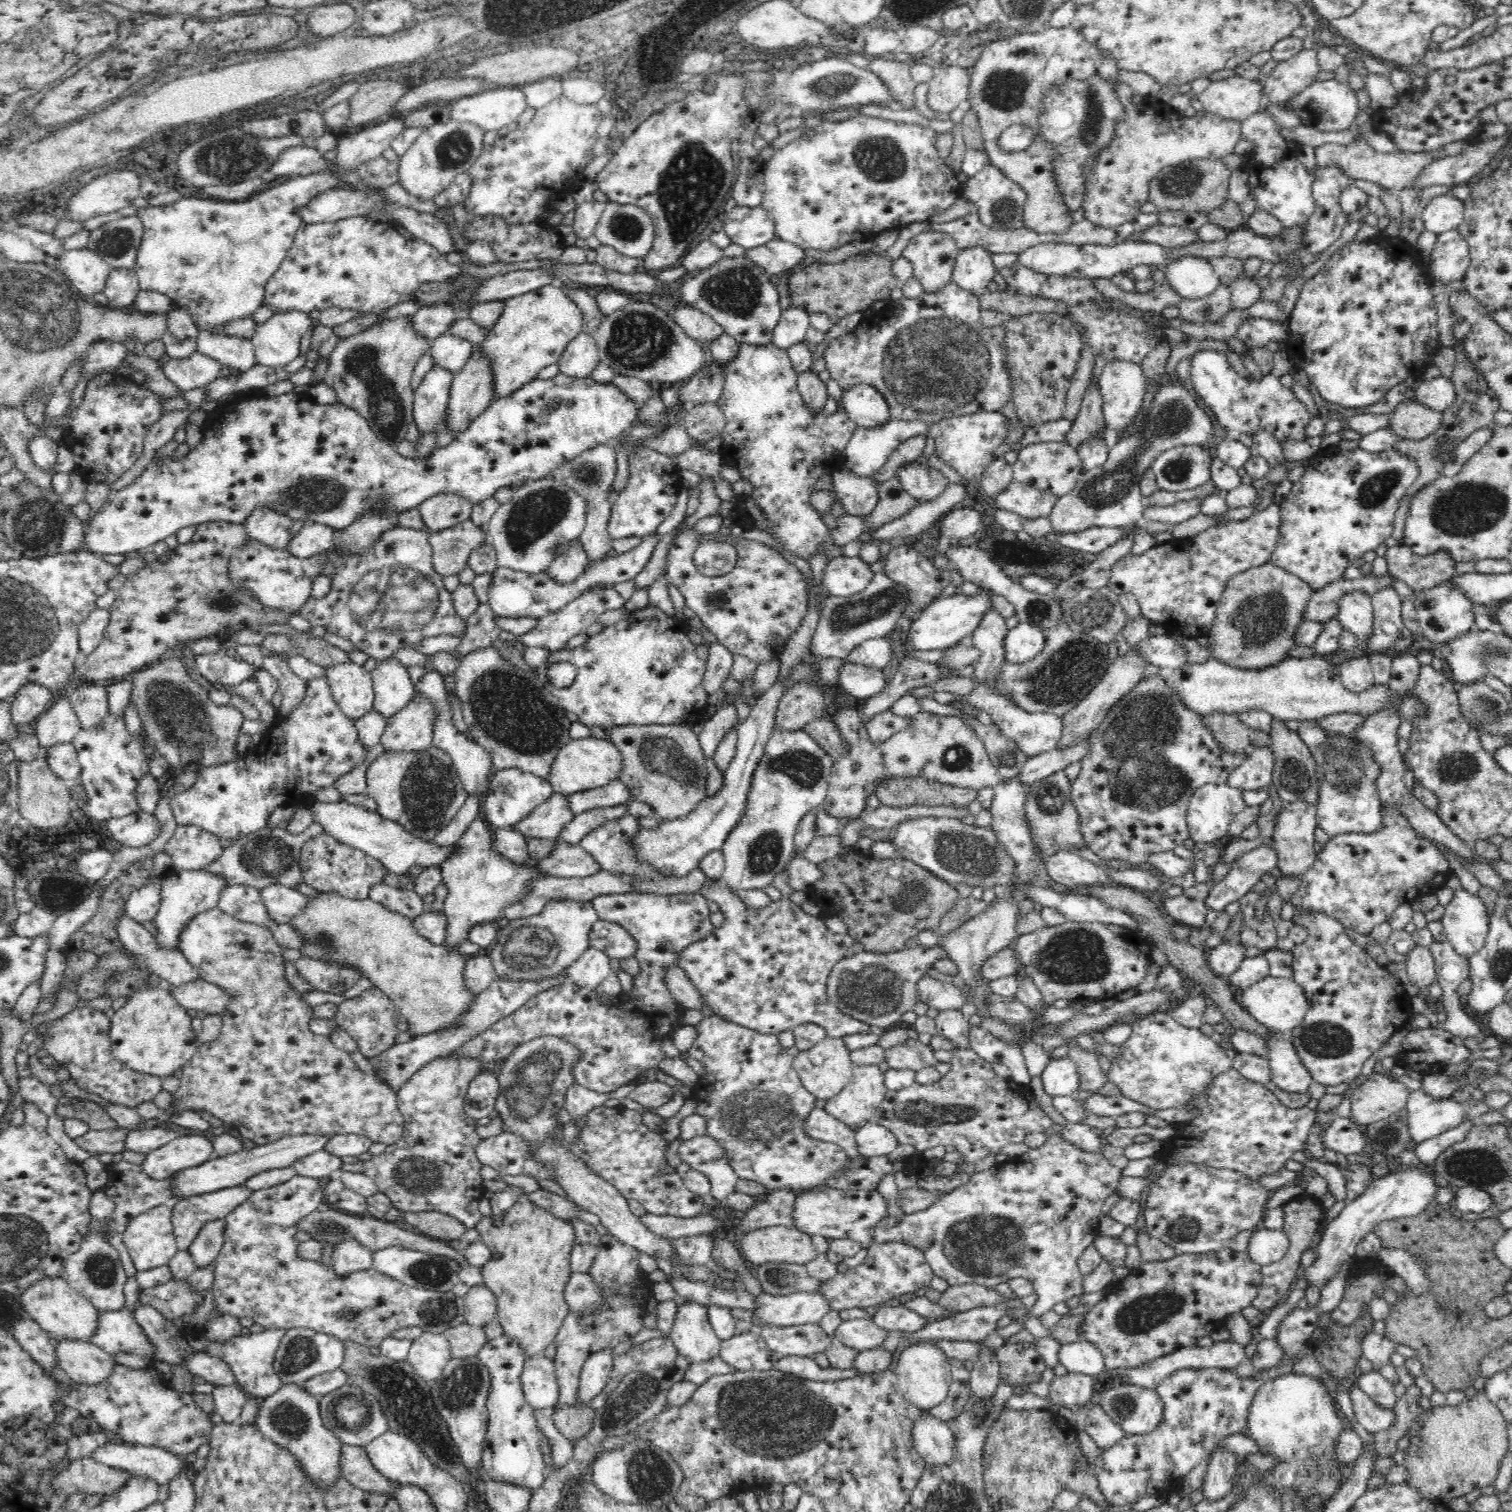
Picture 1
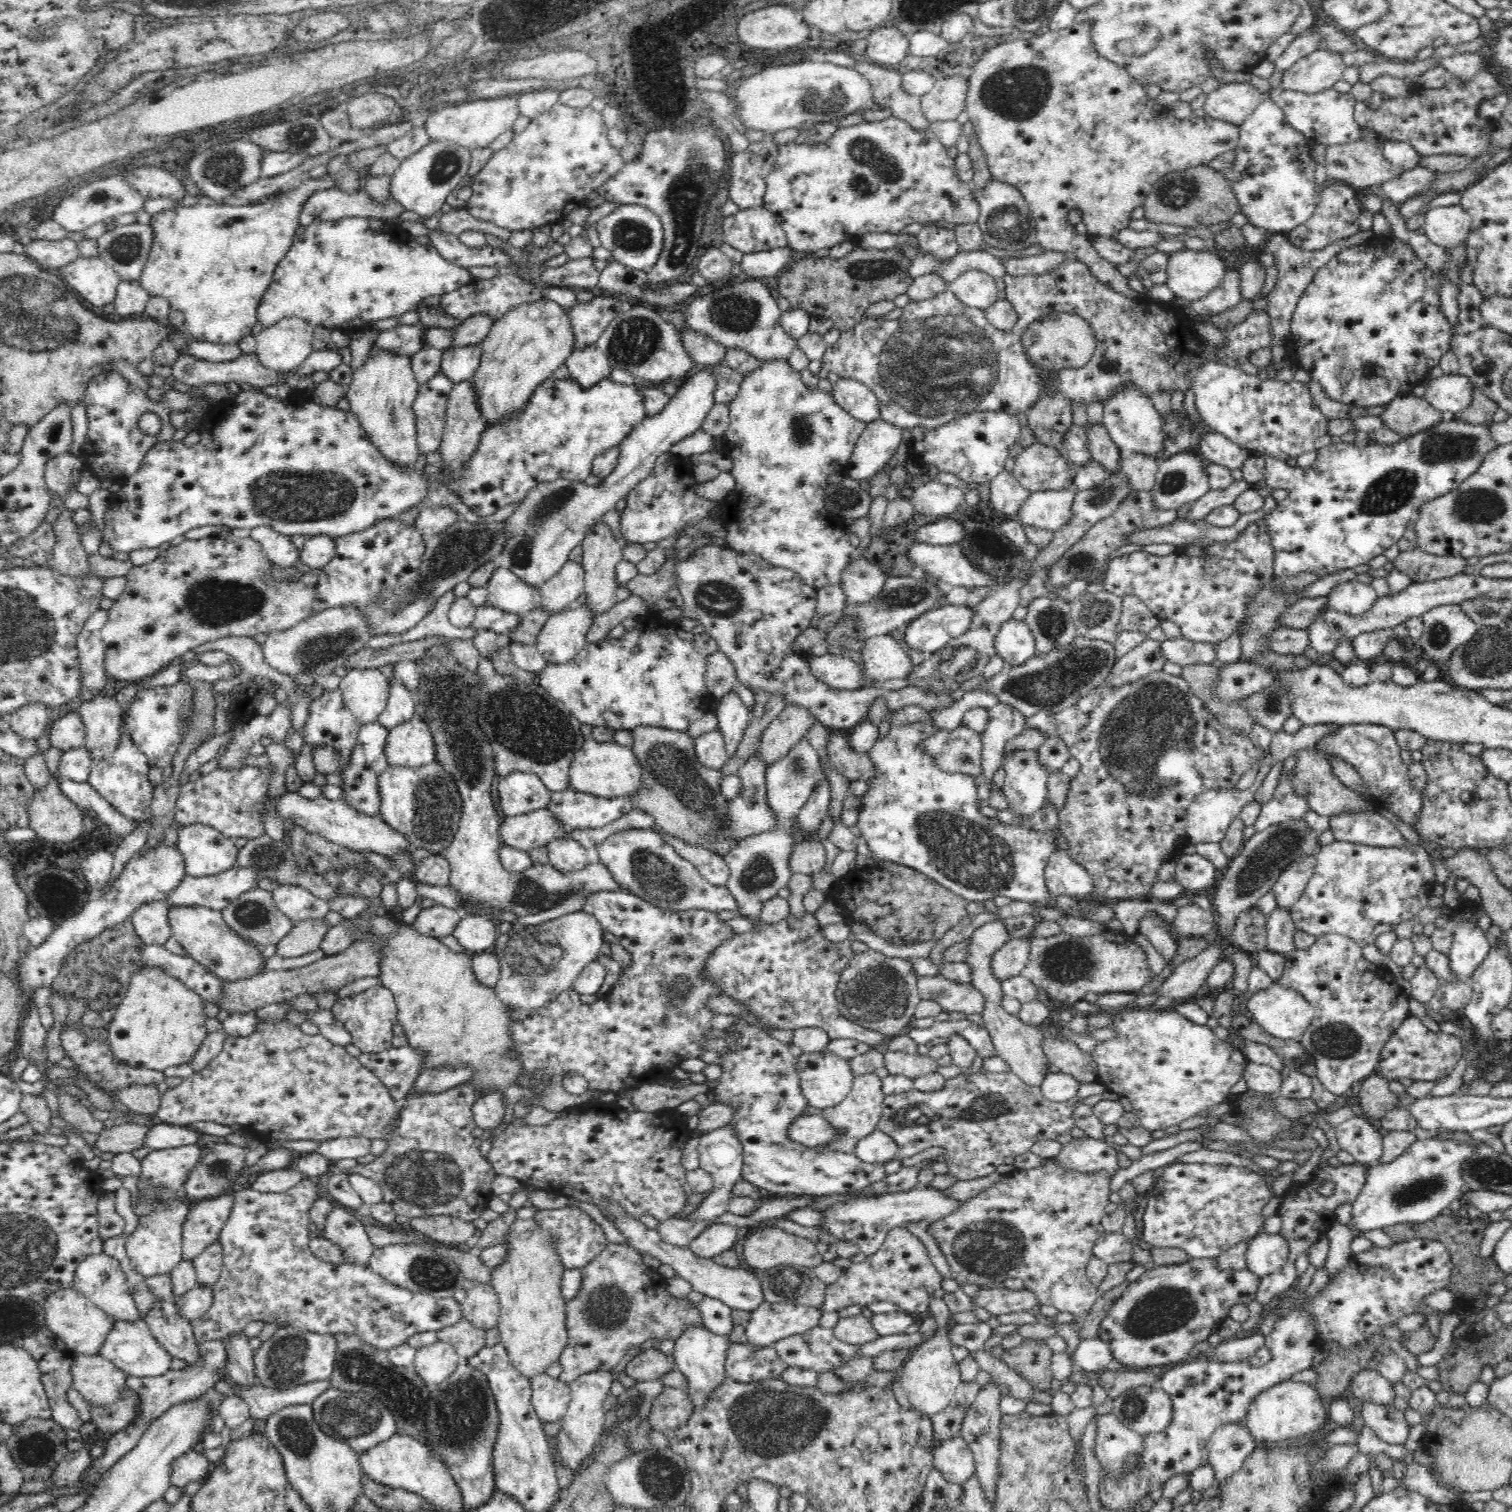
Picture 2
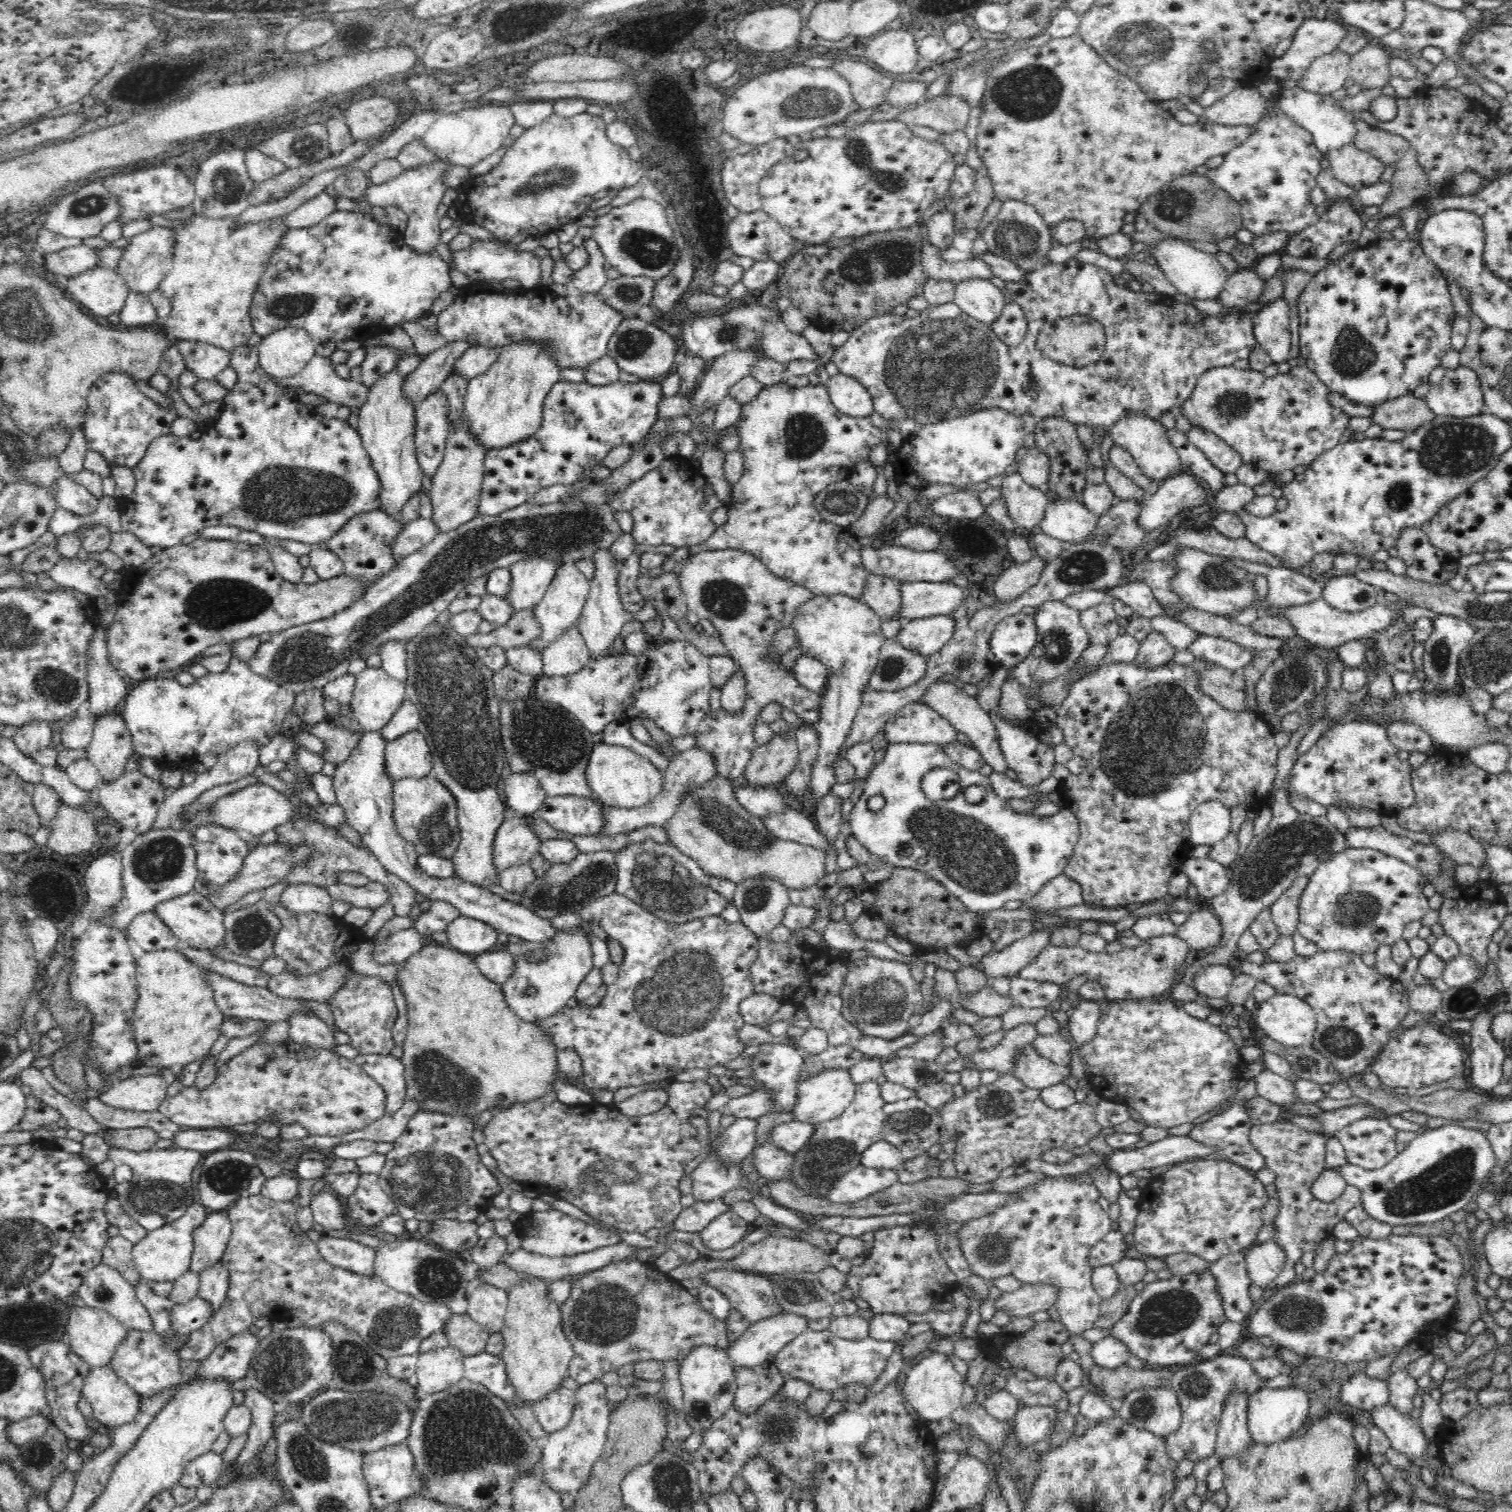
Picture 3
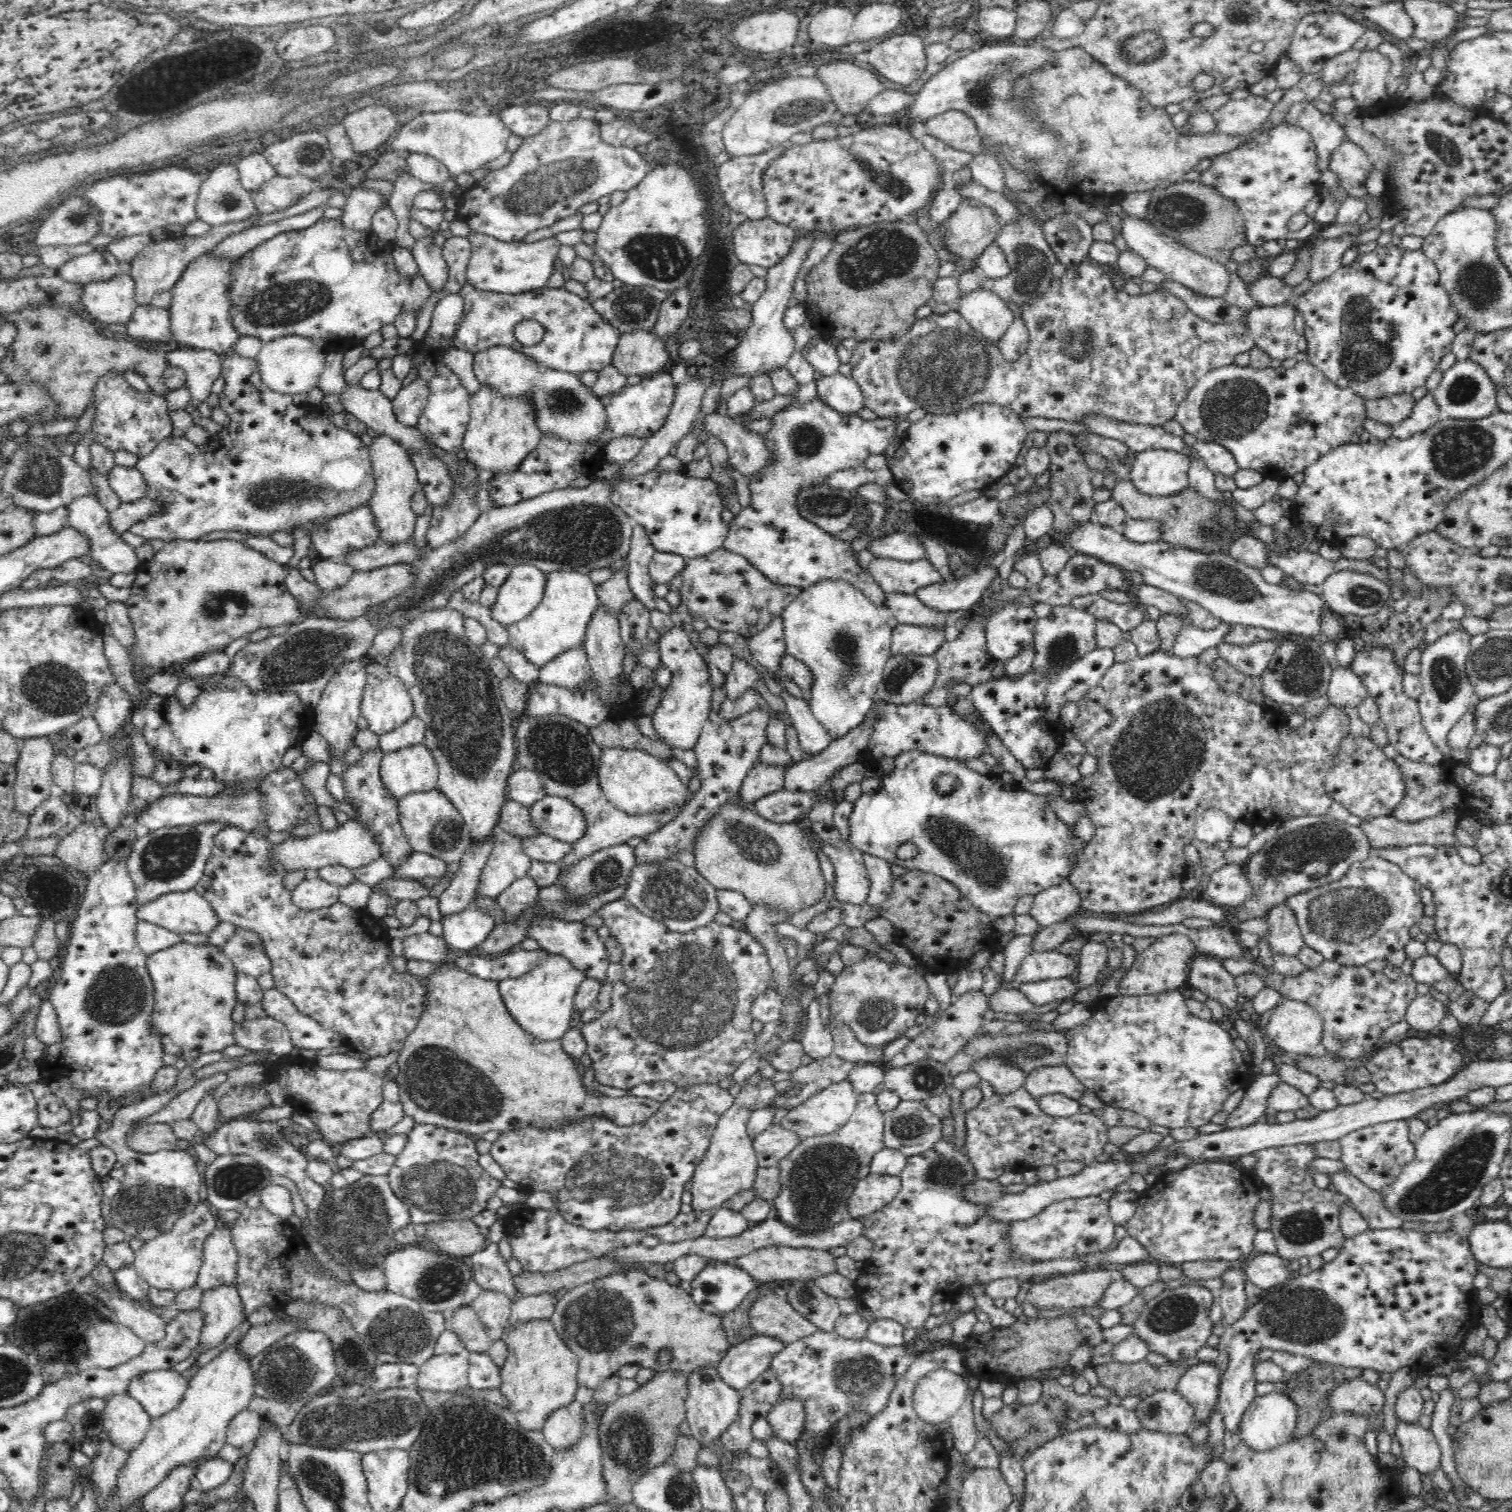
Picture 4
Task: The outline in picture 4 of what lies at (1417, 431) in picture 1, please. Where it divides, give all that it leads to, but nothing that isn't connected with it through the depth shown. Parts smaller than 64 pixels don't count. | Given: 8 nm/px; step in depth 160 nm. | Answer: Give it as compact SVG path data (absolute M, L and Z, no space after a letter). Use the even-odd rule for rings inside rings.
M1411 394L1366 399L1365 409L1370 419L1395 427L1410 416L1416 402Z

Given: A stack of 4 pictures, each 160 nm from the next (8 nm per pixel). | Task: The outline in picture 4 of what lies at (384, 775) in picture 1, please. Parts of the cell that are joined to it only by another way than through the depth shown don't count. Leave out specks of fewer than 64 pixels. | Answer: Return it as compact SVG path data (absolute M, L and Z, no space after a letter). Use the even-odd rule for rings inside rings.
M439 789L406 794L404 798L397 800L397 806L403 833L414 852L426 853L452 864L458 862L469 848L470 827L452 801Z

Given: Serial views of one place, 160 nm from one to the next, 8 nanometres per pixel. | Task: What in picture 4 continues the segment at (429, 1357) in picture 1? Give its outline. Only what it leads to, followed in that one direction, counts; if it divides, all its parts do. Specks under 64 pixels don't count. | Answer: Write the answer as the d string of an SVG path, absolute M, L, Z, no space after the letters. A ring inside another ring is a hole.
M442 1354L430 1358L419 1368L416 1387L443 1394L453 1394L469 1387L469 1360L461 1355Z

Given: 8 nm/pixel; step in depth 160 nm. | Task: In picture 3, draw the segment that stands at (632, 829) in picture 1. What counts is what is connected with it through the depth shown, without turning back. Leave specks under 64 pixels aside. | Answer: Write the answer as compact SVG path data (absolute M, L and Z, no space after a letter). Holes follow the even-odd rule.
M652 840L634 842L616 852L616 865L616 892L662 920L688 922L719 915L728 906L727 900L710 886L711 878L704 874L701 866L674 844L670 846ZM793 935L785 942L775 942L764 938L758 938L758 958L754 960L754 964L750 966L750 977L752 977L752 983L754 983L754 992L772 994L772 996L778 998L782 1004L792 1003L796 1006L796 1010L799 1007L804 1007L812 1019L812 1026L820 1028L826 1032L829 1044L832 1046L842 1046L842 1044L853 1046L856 1050L859 1050L864 1057L867 1058L880 1058L882 1060L888 1060L893 1056L896 1056L898 1050L903 1047L903 1044L917 1043L923 1035L914 1036L911 1032L906 1035L902 1035L899 1040L884 1040L883 1038L876 1038L874 1036L866 1036L859 1028L856 1028L855 1024L848 1022L842 1014L842 997L841 988L844 984L846 973L849 969L847 960L842 959L839 953L830 952L827 949L816 949L805 942L798 943L797 938Z

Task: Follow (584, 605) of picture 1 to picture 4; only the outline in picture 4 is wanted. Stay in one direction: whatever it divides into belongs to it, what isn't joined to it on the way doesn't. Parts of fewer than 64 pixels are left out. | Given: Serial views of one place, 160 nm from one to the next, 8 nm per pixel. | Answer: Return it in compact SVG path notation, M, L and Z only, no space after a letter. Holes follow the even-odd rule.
M579 647L566 651L540 667L539 682L562 688L576 688L591 680L593 673L585 649Z

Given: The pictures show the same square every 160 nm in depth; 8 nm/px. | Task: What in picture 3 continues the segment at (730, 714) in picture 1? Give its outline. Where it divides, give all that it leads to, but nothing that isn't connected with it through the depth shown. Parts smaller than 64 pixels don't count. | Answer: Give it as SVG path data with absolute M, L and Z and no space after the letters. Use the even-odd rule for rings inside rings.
M687 749L685 751L678 751L670 761L668 770L663 772L664 790L654 797L648 804L644 806L618 809L617 807L609 807L607 804L601 803L603 810L603 819L605 823L601 828L600 836L616 836L622 832L630 832L644 826L662 826L678 812L678 806L684 802L686 794L690 790L698 790L702 786L706 786L706 782L710 782L717 774L716 761L714 755L707 750Z

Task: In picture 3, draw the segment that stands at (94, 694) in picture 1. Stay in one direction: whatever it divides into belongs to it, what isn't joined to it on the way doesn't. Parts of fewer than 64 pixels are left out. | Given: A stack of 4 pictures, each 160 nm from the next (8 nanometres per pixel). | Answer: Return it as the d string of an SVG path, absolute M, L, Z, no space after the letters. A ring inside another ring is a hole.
M120 712L96 717L94 724L94 737L92 743L86 749L86 757L98 769L101 780L104 782L114 782L114 780L118 780L124 774L124 768L126 768L128 758L132 758L134 754L137 754L133 748L132 734L126 727L125 720Z

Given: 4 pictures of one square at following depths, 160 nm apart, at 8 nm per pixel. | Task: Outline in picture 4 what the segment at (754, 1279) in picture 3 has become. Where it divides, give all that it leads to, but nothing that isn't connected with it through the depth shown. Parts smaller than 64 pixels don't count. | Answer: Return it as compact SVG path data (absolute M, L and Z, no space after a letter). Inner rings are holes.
M780 1288L776 1293L768 1292L758 1296L758 1300L750 1306L748 1317L756 1334L777 1338L785 1345L817 1331L817 1326L806 1320L790 1305L788 1299L786 1300L784 1288Z

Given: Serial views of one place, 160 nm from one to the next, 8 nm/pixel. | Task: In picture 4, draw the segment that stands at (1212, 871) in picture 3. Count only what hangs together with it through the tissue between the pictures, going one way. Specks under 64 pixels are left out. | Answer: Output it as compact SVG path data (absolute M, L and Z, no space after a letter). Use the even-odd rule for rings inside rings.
M1225 864L1211 875L1206 890L1200 896L1225 909L1242 906L1254 896L1254 887L1250 885L1245 872L1242 864Z

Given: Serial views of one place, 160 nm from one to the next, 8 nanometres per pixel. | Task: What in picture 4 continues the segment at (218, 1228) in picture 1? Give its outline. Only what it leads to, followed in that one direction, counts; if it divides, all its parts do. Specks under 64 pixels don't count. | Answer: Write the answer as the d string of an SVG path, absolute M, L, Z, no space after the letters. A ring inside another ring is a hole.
M218 1286L218 1288L206 1290L202 1294L199 1309L204 1317L204 1326L199 1338L199 1346L201 1346L202 1352L208 1352L208 1350L220 1346L242 1322L246 1321L242 1297L240 1297L237 1286Z

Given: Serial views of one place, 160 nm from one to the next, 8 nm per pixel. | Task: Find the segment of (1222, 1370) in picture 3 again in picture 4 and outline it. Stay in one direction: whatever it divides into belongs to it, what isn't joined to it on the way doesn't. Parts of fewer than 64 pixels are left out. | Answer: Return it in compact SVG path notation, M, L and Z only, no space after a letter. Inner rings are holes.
M1201 1362L1193 1365L1184 1372L1177 1384L1177 1391L1190 1401L1198 1418L1192 1429L1198 1424L1210 1422L1210 1414L1217 1406L1219 1400L1220 1371L1213 1362Z

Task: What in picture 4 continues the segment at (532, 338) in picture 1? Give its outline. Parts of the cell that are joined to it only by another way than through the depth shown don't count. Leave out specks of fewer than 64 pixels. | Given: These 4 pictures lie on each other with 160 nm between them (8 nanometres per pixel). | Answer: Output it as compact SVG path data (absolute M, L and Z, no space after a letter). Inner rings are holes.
M482 384L470 398L470 418L463 438L463 451L480 474L514 472L541 441L542 433L536 422L536 411L529 396L504 398L487 384Z

